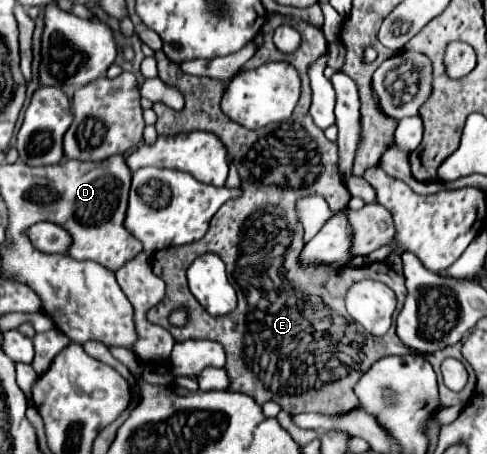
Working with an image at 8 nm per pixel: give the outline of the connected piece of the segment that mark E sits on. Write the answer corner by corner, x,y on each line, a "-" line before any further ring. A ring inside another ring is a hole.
292,18
292,28
296,28
302,34
302,42
298,46
296,52
298,54
298,64
294,62
294,66
298,66
298,72
302,74
302,96
296,108
294,118
288,122
288,130
294,130
290,136
282,134
282,138
278,136
278,146
274,146
274,156
280,160
280,166
284,166
284,170
278,170
276,158
272,156
272,152
266,152
266,134
272,132
270,126
262,128
262,130
244,130
244,126
238,126
234,120
230,120
222,110
220,110
220,100
230,84
230,80
214,80
214,78
198,78
198,76
190,76
184,74
180,70
180,66
172,60
168,60
164,56
164,52
156,52
156,60
158,60
158,72
160,72
160,80
176,90
182,92
186,106
184,110
172,110
166,104
158,102
152,106
152,110
158,116
156,122
156,130
158,134
180,134
180,132
192,132
192,130
208,130
214,132
224,146
228,148
228,154
234,158
234,164
238,166
238,172
242,176
242,190
244,194
238,200
230,200
226,204
220,206
220,210
214,214
214,218
210,220
210,228
206,232
206,236
198,242
192,244
182,244
182,246
170,246
166,250
158,250
158,254
152,256
152,266
154,266
154,274
160,276
166,282
166,296
160,304
156,304
150,310
150,320
154,324
164,326
166,330
170,330
170,334
176,340
214,340
218,344
224,346
226,352
226,374
230,378
230,386
228,392
242,392
250,398
254,398
258,404
264,402
276,402
284,412
288,414
300,414
300,412
318,412
318,414
326,414
326,416
342,416
346,412
352,412
356,408
360,408
358,396
354,394
354,384
360,380
360,376
380,358
390,356
390,354
408,354
408,346
402,344
402,340
396,336
396,328
390,328
388,334
384,336
374,336
374,338
366,338
366,342
356,342
358,338
354,338
354,334
350,334
350,330
306,330
306,326
318,326
318,322
330,322
330,314
334,314
334,318
346,318
346,306
344,306
344,298
346,298
346,290
356,282
356,280
382,280
386,286
390,286
396,292
398,298
398,308
400,302
406,300
406,286
404,286
404,278
394,274
394,268
388,262
372,262
366,264
362,268
322,268
320,266
306,266
304,270
298,270
300,266
300,252
304,248
304,230
296,220
296,212
294,212
294,202
300,196
306,194
322,194
328,200
328,206
332,212
344,208
348,204
348,194
344,190
344,184
340,180
338,174
338,148
334,142
330,142
324,132
314,124
312,116
310,116
310,100
312,100
312,88
306,82
308,78
308,70
310,64
314,64
320,56
326,54
326,38
322,34
322,30
-
206,252
214,252
218,254
224,262
226,262
226,270
228,276
232,278
232,284
236,288
238,294
238,308
234,310
234,314
226,314
226,316
210,316
206,314
196,298
192,298
190,290
188,290
188,282
186,282
186,270
188,270
188,262
194,262
198,256
206,254
-
282,266
296,266
296,272
300,274
298,278
290,278
290,282
282,280
284,278
284,268
-
178,308
184,308
188,312
188,322
178,328
174,324
170,324
170,314

